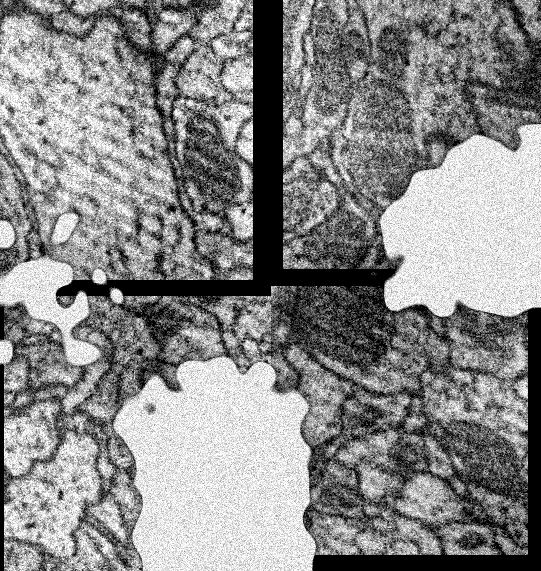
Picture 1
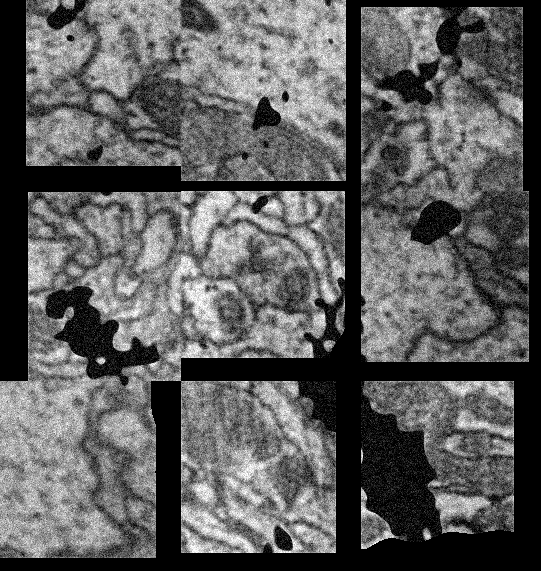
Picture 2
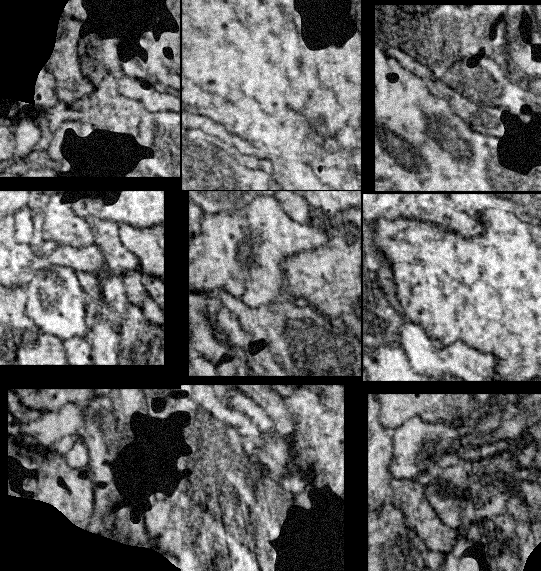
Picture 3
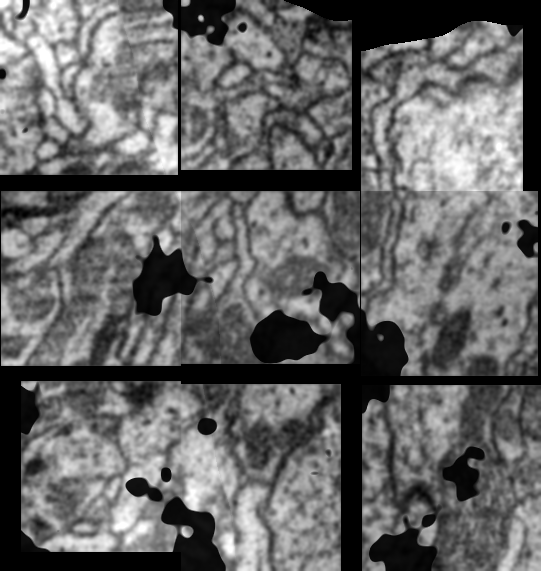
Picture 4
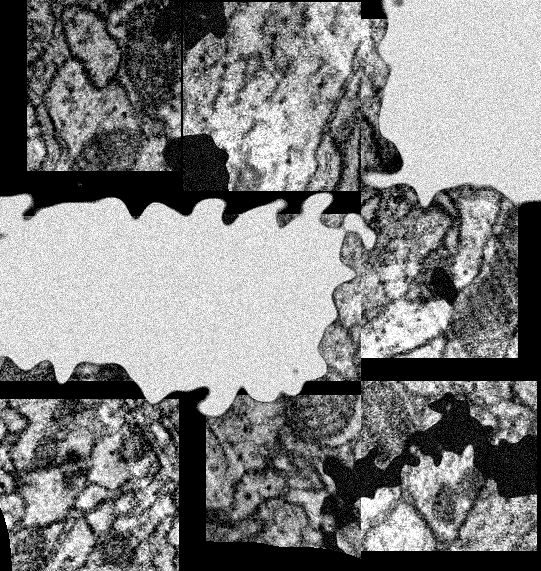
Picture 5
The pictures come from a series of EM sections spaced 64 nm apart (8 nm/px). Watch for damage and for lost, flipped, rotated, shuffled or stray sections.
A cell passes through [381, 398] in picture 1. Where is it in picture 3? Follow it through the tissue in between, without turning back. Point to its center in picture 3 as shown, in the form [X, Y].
[417, 445]

